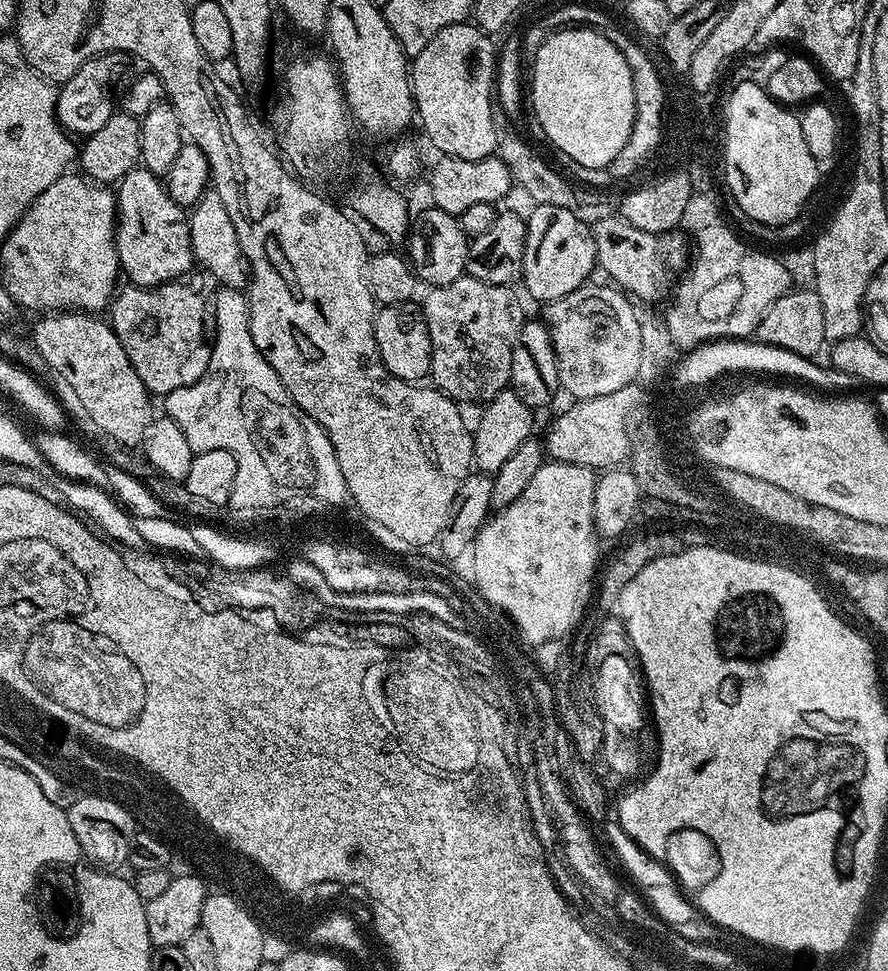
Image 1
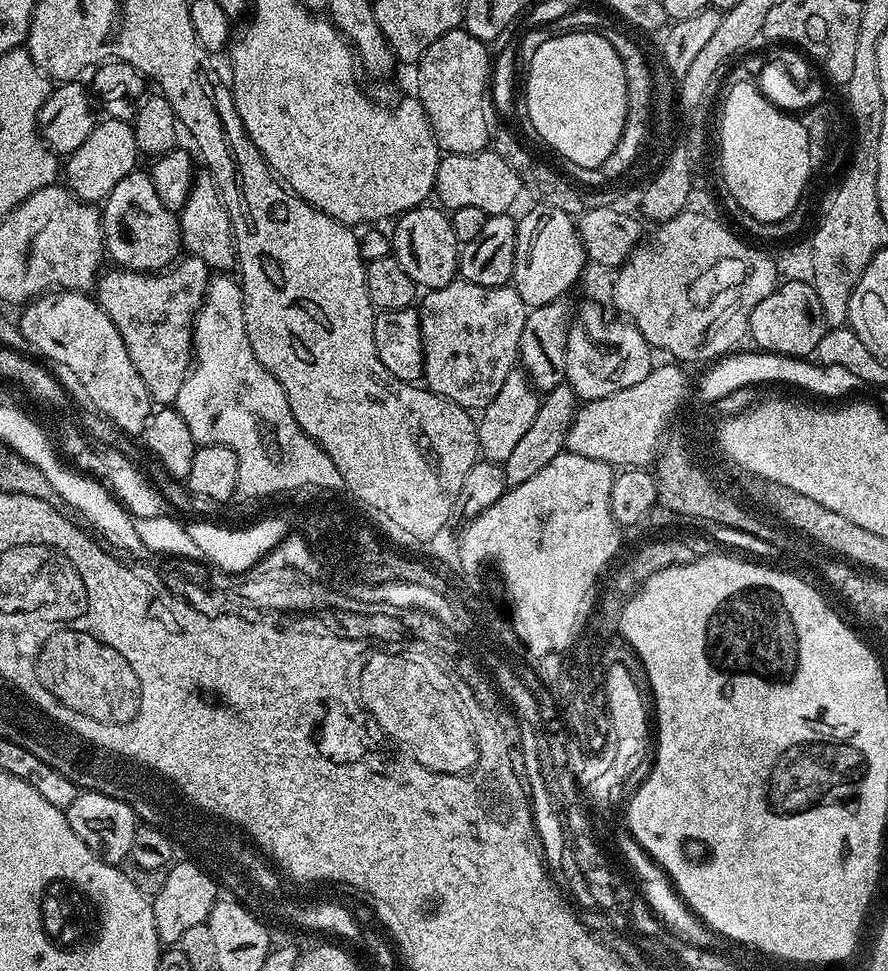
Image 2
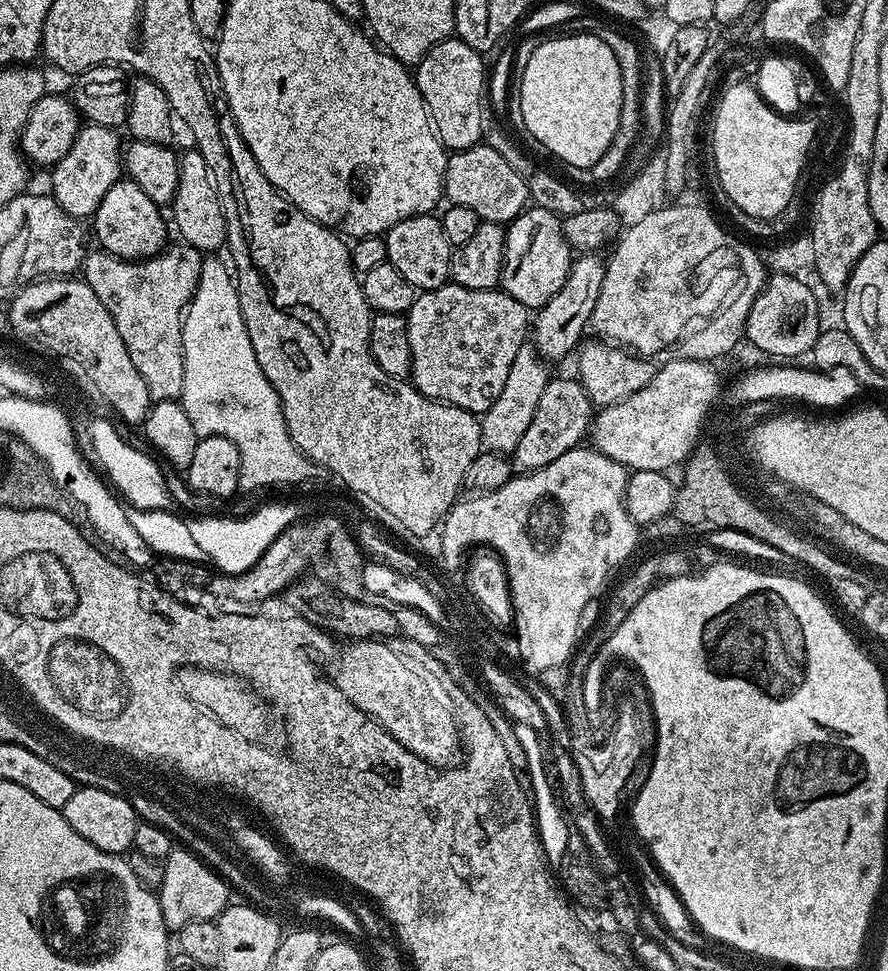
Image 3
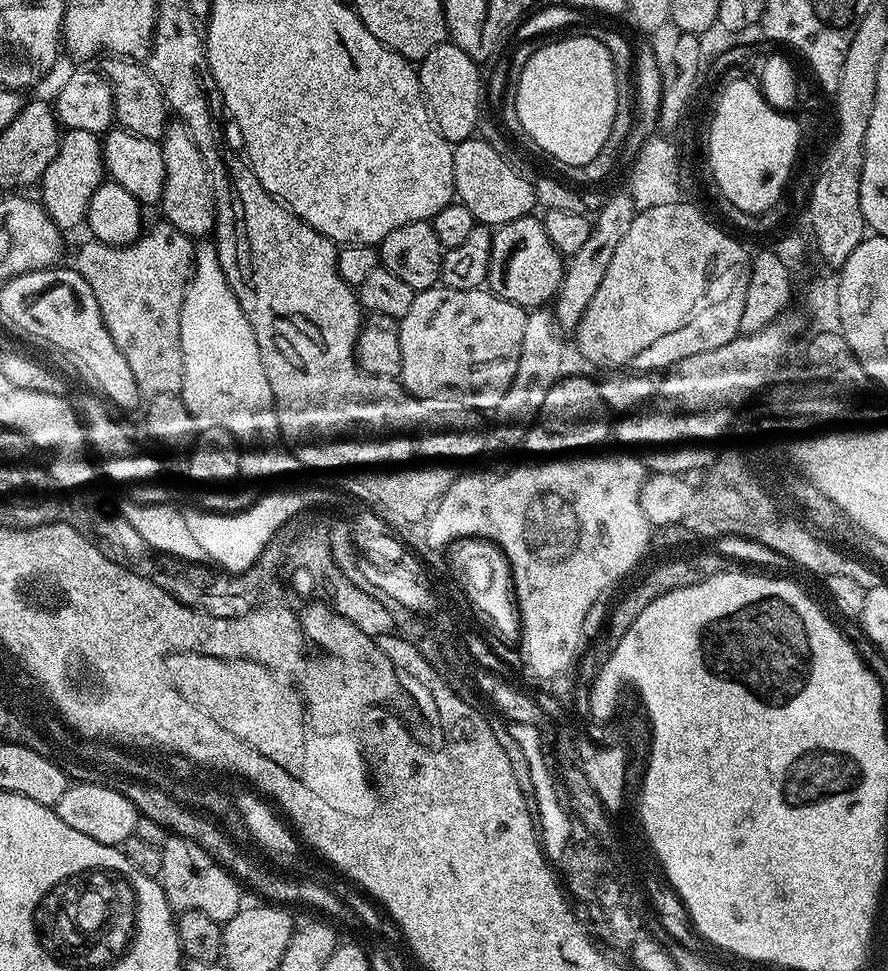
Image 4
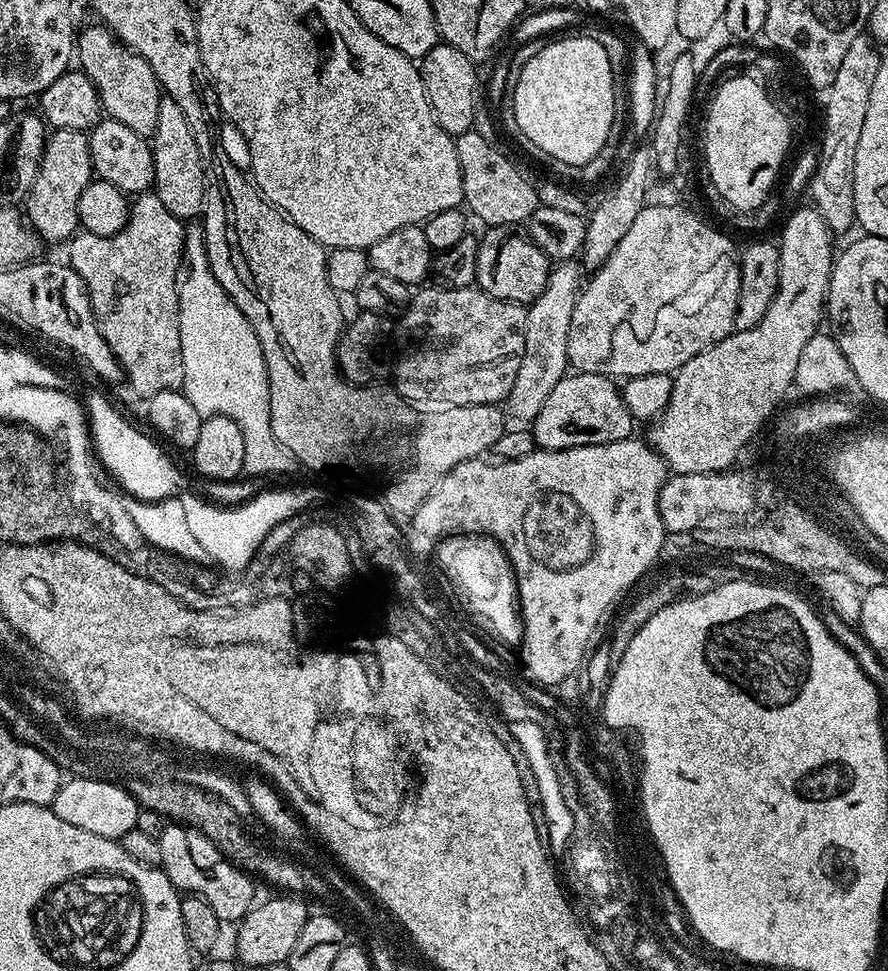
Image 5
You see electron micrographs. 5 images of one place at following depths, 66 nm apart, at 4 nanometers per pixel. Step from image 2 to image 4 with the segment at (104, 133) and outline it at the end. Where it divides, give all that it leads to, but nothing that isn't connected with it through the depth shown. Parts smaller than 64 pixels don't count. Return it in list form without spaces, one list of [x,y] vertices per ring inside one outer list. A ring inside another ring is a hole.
[[[68,130],[61,135],[60,149],[54,154],[54,162],[46,166],[38,185],[38,199],[50,218],[61,230],[76,228],[85,223],[90,198],[98,186],[105,183],[104,145],[101,137],[90,134],[90,130]]]

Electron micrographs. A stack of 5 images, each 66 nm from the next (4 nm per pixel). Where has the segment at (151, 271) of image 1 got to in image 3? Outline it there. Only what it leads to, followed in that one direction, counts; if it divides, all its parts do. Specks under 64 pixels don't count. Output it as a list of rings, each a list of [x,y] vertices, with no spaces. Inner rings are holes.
[[[122,178],[106,190],[106,198],[98,202],[98,210],[90,218],[90,228],[96,231],[96,240],[101,249],[123,260],[146,260],[164,251],[170,236],[170,228],[161,205],[150,202],[144,191],[133,180]]]

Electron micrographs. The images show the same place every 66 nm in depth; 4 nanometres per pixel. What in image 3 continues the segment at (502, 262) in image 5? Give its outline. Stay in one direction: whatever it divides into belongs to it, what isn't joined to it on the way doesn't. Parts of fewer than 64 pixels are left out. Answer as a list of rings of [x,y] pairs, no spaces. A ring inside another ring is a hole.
[[[529,206],[511,220],[504,233],[504,265],[499,287],[510,298],[522,302],[522,306],[538,310],[562,290],[573,259],[574,249],[568,244],[561,217],[550,210]]]

